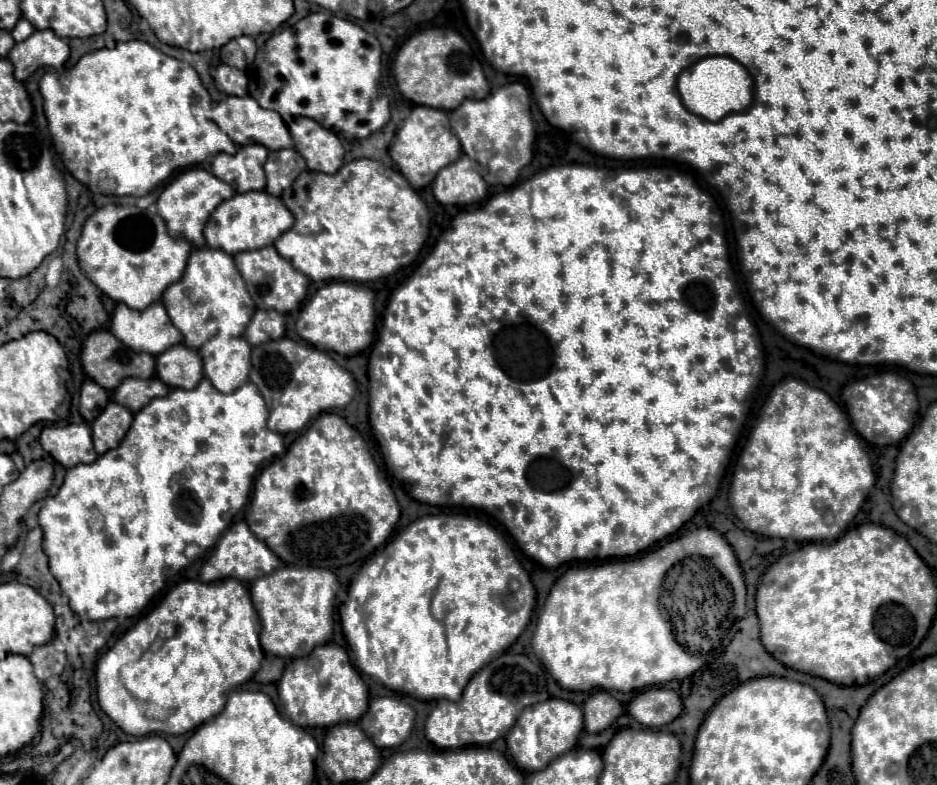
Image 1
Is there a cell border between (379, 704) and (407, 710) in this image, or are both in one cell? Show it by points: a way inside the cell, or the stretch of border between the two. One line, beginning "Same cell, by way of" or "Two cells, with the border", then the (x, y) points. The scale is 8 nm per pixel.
Same cell, by way of (393, 711)

